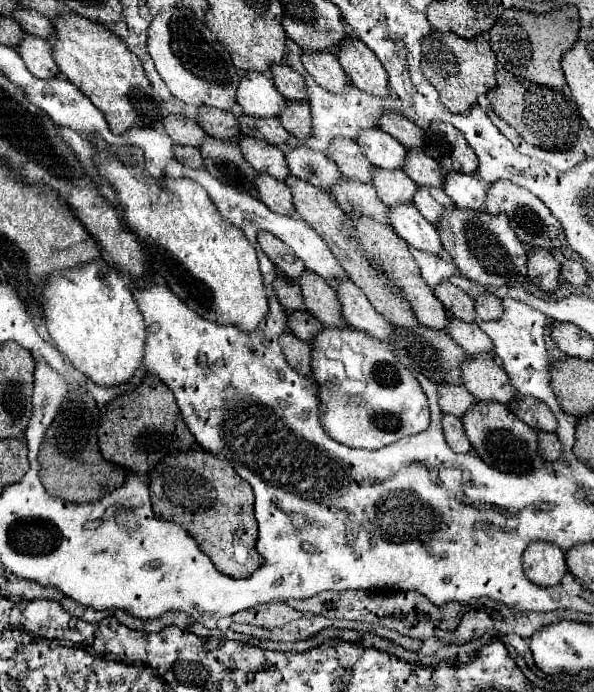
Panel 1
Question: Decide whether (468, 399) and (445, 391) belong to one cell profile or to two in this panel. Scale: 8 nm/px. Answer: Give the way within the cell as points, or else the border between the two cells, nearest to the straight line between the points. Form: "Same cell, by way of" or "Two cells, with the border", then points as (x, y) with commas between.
Same cell, by way of (457, 391)

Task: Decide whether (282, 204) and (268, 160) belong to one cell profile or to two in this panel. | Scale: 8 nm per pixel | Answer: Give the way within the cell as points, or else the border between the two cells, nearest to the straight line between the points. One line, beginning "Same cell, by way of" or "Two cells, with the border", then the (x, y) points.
Two cells, with the border (258, 172), (268, 173), (269, 175), (271, 175), (271, 177), (274, 177), (279, 181), (285, 182)

